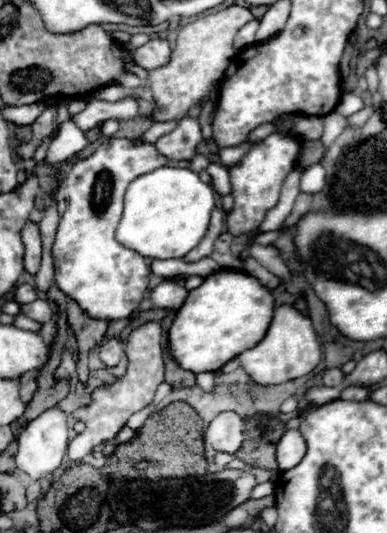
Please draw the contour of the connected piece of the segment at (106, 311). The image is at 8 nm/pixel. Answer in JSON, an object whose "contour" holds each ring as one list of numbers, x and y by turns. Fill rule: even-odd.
{"contour":[[107,138,91,156,75,162,67,174,67,210,59,222,53,244,55,282,93,318,129,318,143,300,149,284,149,266,141,254,117,242,115,228,123,212,127,186,137,176,165,164,189,168,191,160,165,160,155,144,149,142]]}

